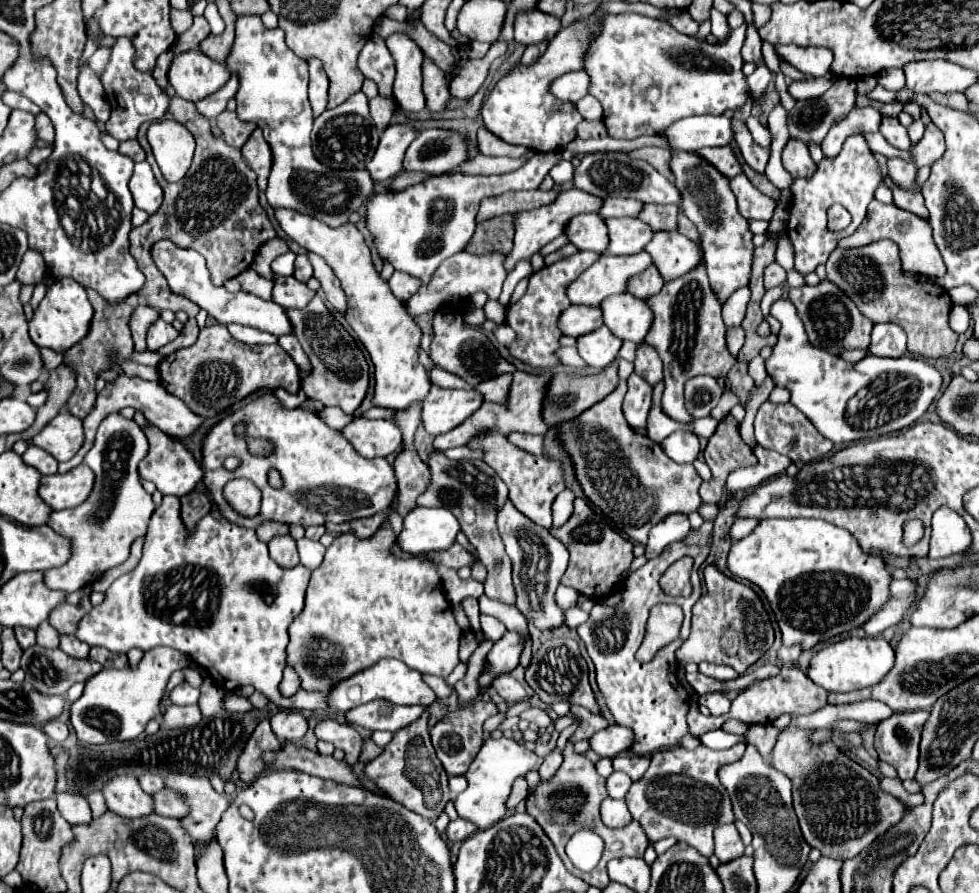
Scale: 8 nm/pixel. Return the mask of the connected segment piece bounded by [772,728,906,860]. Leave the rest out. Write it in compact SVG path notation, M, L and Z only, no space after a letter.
M800 728L782 730L772 752L772 766L792 780L794 810L804 840L818 848L822 856L848 860L896 824L906 808L894 796L882 792L878 778L842 754L834 742L812 746L808 742L810 732Z

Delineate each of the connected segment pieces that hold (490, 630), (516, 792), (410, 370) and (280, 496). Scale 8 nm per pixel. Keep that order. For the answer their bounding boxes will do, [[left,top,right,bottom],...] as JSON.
[[480,616,506,640],[508,778,528,810],[274,208,430,410],[202,392,396,528]]

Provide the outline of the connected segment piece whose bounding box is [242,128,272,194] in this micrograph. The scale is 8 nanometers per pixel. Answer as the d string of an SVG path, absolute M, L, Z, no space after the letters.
M256 128L252 132L252 136L248 138L248 142L242 146L242 156L246 158L248 166L256 172L258 188L264 194L266 192L266 180L268 180L270 170L272 170L272 152L270 152L270 144L264 140L260 128Z

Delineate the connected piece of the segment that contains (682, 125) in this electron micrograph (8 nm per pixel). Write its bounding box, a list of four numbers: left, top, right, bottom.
[658,116,732,150]

